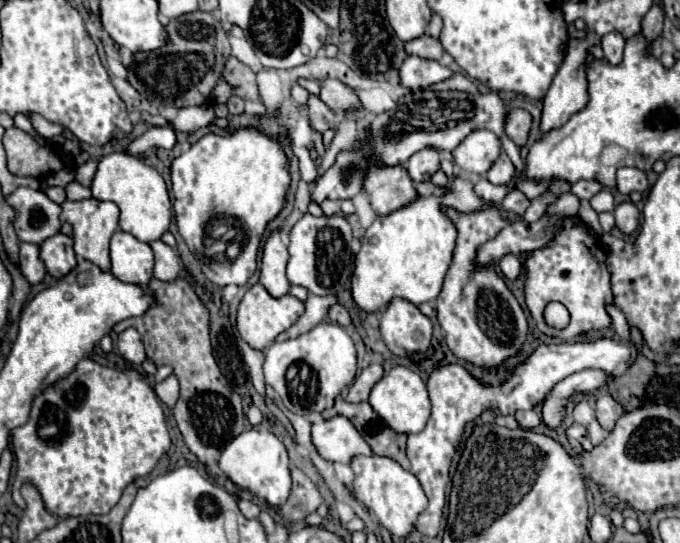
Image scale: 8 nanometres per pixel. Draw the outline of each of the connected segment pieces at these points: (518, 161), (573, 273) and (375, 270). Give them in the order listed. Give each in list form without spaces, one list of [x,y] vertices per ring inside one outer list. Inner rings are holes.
[[[416,90],[410,92],[406,96],[400,98],[398,106],[394,110],[388,110],[384,114],[378,114],[370,124],[368,124],[368,138],[360,142],[358,148],[354,150],[342,150],[336,156],[336,162],[318,178],[316,188],[312,188],[312,200],[314,202],[322,202],[326,198],[330,200],[352,200],[356,194],[362,192],[362,184],[366,178],[366,172],[370,166],[396,166],[396,164],[404,164],[414,152],[422,150],[422,148],[436,148],[436,150],[444,150],[444,152],[452,152],[472,130],[492,130],[494,134],[500,136],[504,152],[510,156],[510,160],[514,162],[514,166],[518,168],[518,172],[522,172],[524,164],[518,152],[518,146],[512,144],[512,140],[508,140],[508,136],[504,136],[504,102],[488,92],[488,94],[466,94],[466,92],[434,92],[434,90]]]
[[[566,222],[550,246],[530,254],[526,260],[526,304],[544,334],[570,340],[578,334],[610,326],[610,316],[604,306],[606,302],[612,302],[612,290],[604,260],[606,250],[598,238],[592,236],[582,224],[574,226],[572,222]],[[548,302],[562,302],[568,308],[570,324],[566,328],[554,330],[544,322],[544,308]]]
[[[458,174],[446,184],[444,196],[418,196],[406,206],[386,216],[378,216],[374,224],[364,232],[362,248],[356,254],[352,274],[354,302],[362,310],[378,312],[384,310],[392,298],[403,298],[416,306],[436,300],[456,246],[456,226],[444,208],[454,208],[460,214],[470,214],[486,204],[496,206],[494,202],[486,202],[476,196],[474,180],[470,176]]]

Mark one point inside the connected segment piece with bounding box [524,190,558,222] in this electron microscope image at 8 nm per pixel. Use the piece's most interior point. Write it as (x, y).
(535, 211)

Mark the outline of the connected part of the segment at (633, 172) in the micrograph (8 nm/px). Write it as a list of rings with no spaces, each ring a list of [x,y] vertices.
[[[622,166],[618,170],[618,190],[622,194],[630,194],[630,192],[646,192],[648,190],[648,180],[646,174],[638,168],[630,168],[630,166]]]

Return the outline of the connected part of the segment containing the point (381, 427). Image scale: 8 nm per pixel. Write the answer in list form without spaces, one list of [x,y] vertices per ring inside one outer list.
[[[336,398],[334,408],[330,414],[324,414],[326,418],[330,416],[346,416],[356,430],[364,436],[364,440],[372,446],[374,454],[386,456],[396,460],[402,468],[410,470],[410,462],[406,458],[406,434],[396,434],[392,432],[374,412],[368,402],[358,402],[350,404],[344,398]]]

